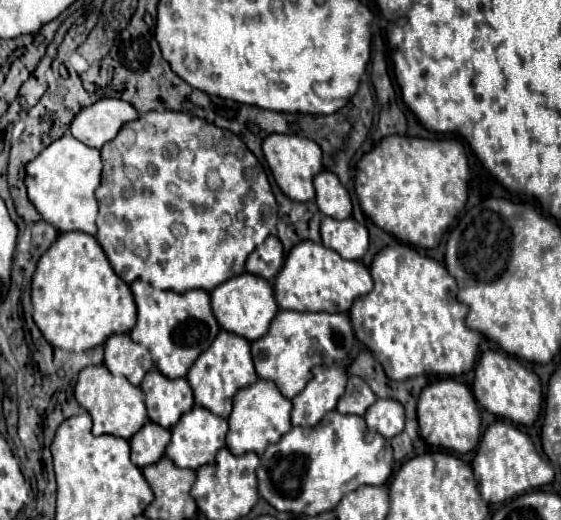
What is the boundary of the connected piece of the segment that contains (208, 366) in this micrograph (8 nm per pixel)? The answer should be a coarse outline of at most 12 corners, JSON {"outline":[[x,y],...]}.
{"outline":[[221,330],[189,368],[197,406],[227,418],[257,380],[249,342]]}

